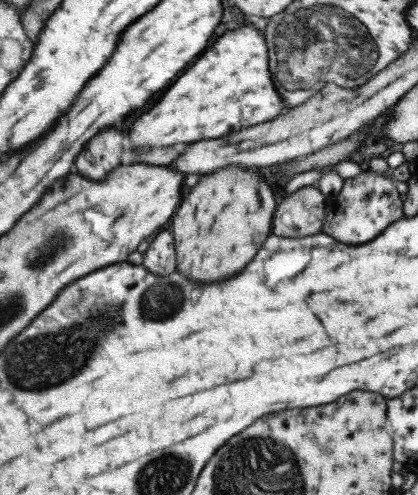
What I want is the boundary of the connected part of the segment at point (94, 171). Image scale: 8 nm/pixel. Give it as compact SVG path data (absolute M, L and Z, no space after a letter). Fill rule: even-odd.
M115 126L102 128L97 136L89 138L87 146L77 154L77 172L89 180L100 181L107 172L125 162L123 158L119 158L121 140L123 138Z

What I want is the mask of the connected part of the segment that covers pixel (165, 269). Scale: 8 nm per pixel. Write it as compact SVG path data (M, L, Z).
M166 229L159 230L151 237L151 242L142 254L143 268L155 276L167 276L175 268L175 251L171 234Z

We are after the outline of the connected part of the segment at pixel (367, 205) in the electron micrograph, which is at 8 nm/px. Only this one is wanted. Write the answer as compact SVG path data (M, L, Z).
M368 168L357 176L343 180L341 191L327 199L321 232L343 244L365 244L373 240L388 224L402 217L402 201L392 178L374 173Z

